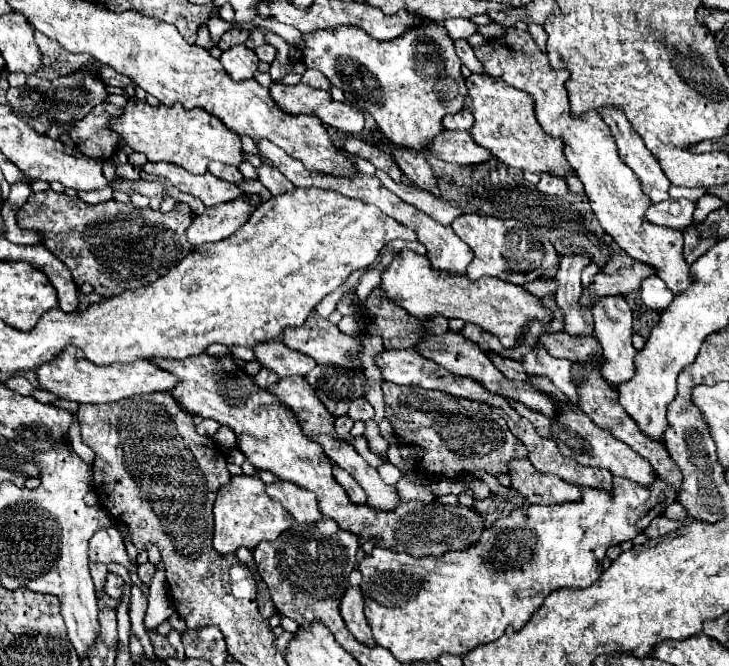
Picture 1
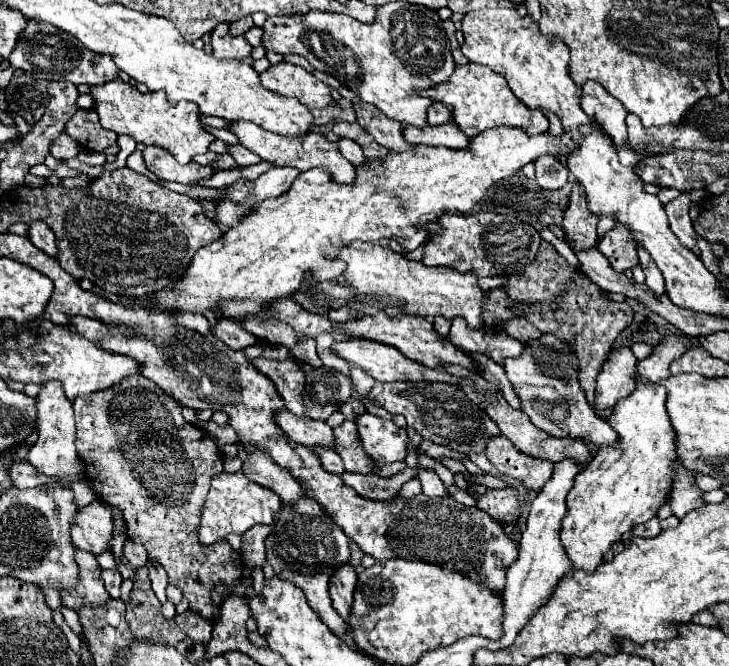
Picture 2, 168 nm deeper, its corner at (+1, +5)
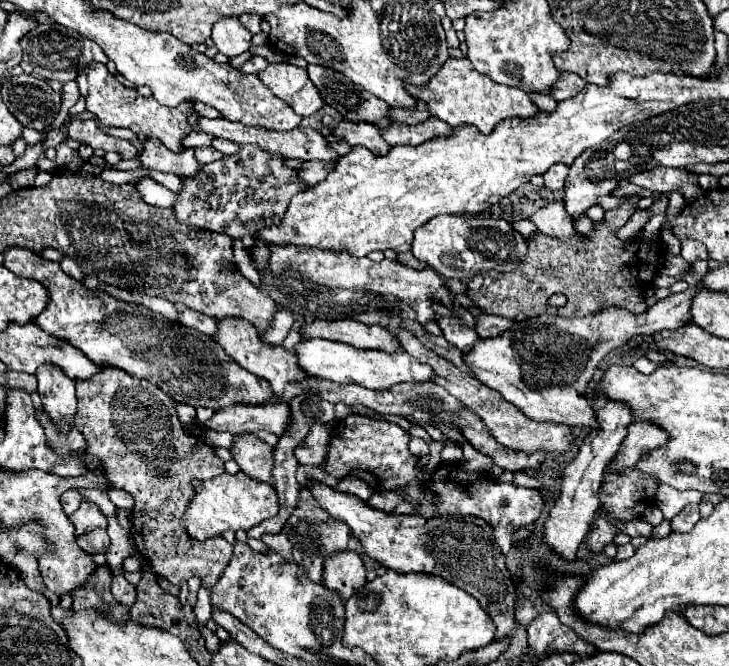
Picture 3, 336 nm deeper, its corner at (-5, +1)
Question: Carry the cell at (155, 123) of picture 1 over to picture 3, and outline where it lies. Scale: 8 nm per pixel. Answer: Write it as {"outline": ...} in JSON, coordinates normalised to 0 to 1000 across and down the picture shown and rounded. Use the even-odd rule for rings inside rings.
{"outline":[[[143,96],[118,99],[110,108],[104,123],[107,123],[110,141],[118,141],[118,165],[132,171],[134,180],[140,183],[140,189],[178,192],[184,201],[198,201],[198,204],[217,207],[236,228],[250,228],[252,225],[250,207],[263,198],[263,189],[258,186],[261,171],[266,171],[266,156],[263,153],[255,153],[255,156],[250,156],[244,162],[228,162],[228,159],[217,156],[209,144],[198,147],[187,135],[178,135],[170,126],[165,126],[148,108],[148,102]]]}

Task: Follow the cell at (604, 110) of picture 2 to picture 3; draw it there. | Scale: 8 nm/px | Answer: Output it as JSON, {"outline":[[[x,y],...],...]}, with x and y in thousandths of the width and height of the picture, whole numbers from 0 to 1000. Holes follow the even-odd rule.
{"outline":[[[771,108],[771,120],[765,120],[763,126],[763,135],[757,141],[760,150],[771,153],[771,150],[779,150],[785,144],[790,144],[796,135],[801,135],[807,129],[807,120],[798,120],[793,111],[779,111],[779,108]]]}

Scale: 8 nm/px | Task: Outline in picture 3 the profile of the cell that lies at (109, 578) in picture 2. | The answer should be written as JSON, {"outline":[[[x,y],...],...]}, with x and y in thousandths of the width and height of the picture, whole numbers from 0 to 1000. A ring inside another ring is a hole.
{"outline":[[[156,865],[151,886],[154,886],[154,895],[159,898],[159,904],[165,904],[170,910],[181,910],[187,901],[187,883],[170,865]]]}

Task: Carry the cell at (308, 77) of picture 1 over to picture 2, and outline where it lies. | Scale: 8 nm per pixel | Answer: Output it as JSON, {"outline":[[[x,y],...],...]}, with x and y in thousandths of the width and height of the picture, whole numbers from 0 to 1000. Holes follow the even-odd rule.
{"outline":[[[428,105],[428,111],[450,126],[453,132],[464,135],[464,141],[475,150],[480,150],[486,156],[486,168],[488,168],[488,177],[491,177],[491,186],[499,189],[505,198],[510,198],[510,204],[516,207],[519,216],[529,219],[535,228],[554,228],[557,222],[562,222],[562,216],[554,210],[551,204],[551,186],[527,174],[516,159],[510,156],[499,156],[480,132],[475,132],[472,126],[466,126],[461,117],[444,111],[444,108],[436,108],[436,105]]]}

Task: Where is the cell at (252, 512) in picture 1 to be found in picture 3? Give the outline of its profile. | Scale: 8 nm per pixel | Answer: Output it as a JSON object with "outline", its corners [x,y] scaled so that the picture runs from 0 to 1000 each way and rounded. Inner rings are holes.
{"outline":[[[307,709],[296,718],[283,721],[283,724],[269,721],[266,733],[269,733],[269,745],[252,772],[252,787],[255,787],[258,802],[274,814],[280,814],[288,805],[302,805],[310,796],[340,799],[343,793],[348,793],[359,781],[381,775],[381,766],[384,766],[379,736],[370,727],[343,721],[335,709],[326,709],[321,715]]]}

